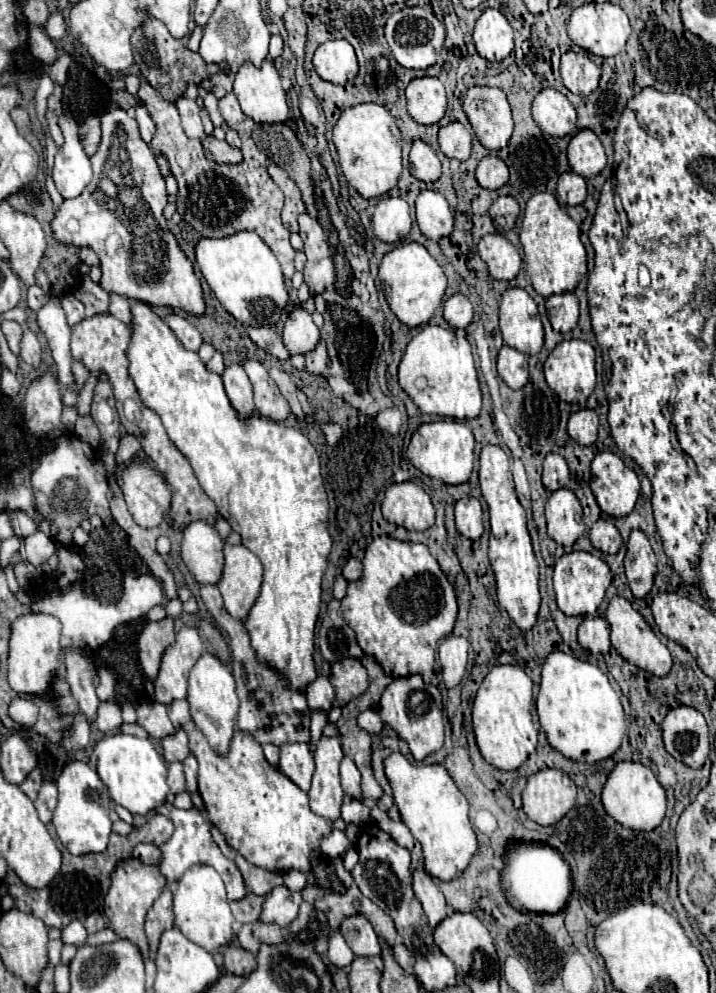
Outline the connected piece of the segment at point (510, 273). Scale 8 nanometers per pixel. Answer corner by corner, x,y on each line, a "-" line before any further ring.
502,234
484,236
478,244
478,254
494,280
514,280
520,272
522,258

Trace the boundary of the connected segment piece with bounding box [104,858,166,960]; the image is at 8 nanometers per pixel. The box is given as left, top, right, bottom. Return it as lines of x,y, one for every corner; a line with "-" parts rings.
126,858
124,862
116,864
116,870
112,872
110,890
104,898
104,914
110,920
110,928
116,932
118,938
126,938
134,942
140,948
144,960
148,960
148,940
144,932
144,918
150,906
154,904
154,900
164,890
164,886
166,886
166,878
156,870
156,866
144,864
136,858

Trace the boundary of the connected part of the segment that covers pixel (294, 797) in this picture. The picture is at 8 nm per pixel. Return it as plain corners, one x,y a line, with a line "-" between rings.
186,700
172,702
168,714
172,724
188,734
190,750
200,764
198,792
204,800
210,822
222,832
228,846
238,850
254,866
270,872
308,872
312,850
318,848
322,836
332,832
330,820
312,814
308,794
266,762
262,746
248,732
236,730
228,756
218,756
192,722

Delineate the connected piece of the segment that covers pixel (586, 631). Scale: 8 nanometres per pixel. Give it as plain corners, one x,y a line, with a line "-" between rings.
584,618
578,626
578,642
592,654
606,654
610,650
610,624
604,618

